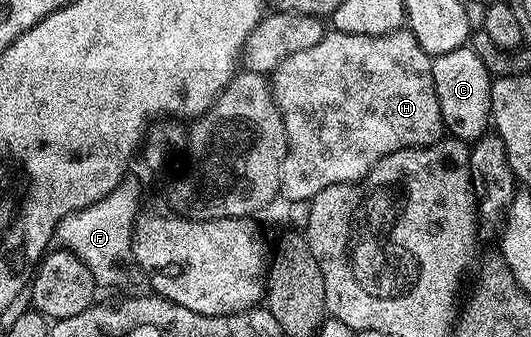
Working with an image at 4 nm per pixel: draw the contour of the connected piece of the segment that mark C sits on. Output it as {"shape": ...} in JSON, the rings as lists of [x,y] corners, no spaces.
{"shape":[[[465,46],[462,48],[455,48],[450,50],[446,54],[441,56],[432,57],[432,73],[434,74],[434,90],[438,94],[438,106],[442,110],[442,118],[444,119],[444,126],[449,137],[455,138],[457,140],[463,140],[465,142],[475,142],[480,139],[481,136],[485,135],[486,128],[484,128],[484,120],[486,124],[486,117],[490,112],[490,91],[488,92],[488,82],[490,82],[489,72],[482,64],[482,60],[479,58],[478,54],[475,53],[475,50],[471,46]]]}

